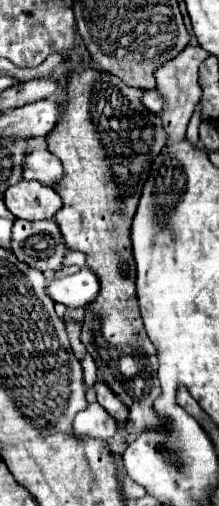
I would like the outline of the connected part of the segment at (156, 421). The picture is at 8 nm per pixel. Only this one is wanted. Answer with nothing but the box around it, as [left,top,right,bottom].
[47,66,167,434]

